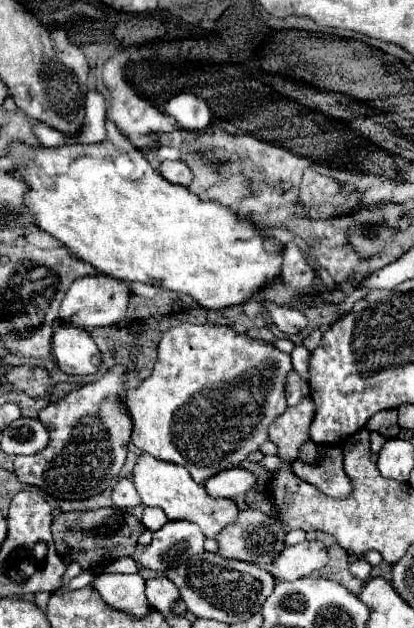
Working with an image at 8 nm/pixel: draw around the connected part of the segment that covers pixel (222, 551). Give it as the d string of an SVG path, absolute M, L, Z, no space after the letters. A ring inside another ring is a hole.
M245 508L239 512L239 518L233 526L227 526L225 530L221 530L215 540L219 544L217 554L229 560L241 560L241 562L253 562L259 566L271 566L273 558L277 558L277 554L285 548L285 530L281 526L281 522L277 522L275 518L271 518L269 514L263 514L259 510L253 508Z

